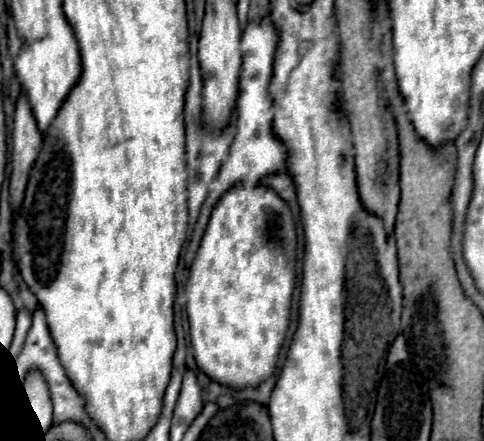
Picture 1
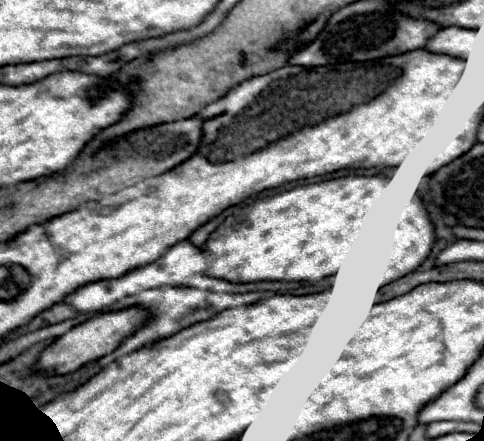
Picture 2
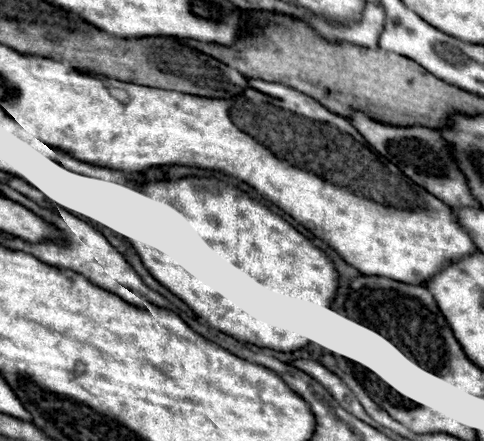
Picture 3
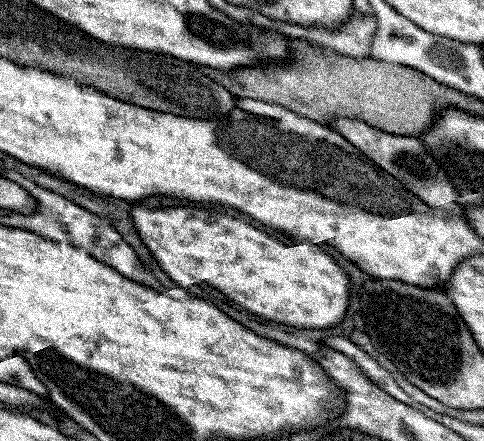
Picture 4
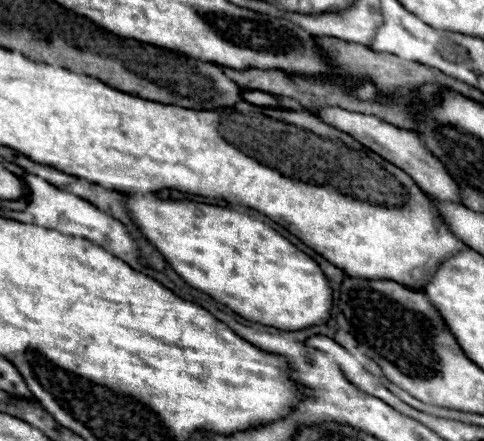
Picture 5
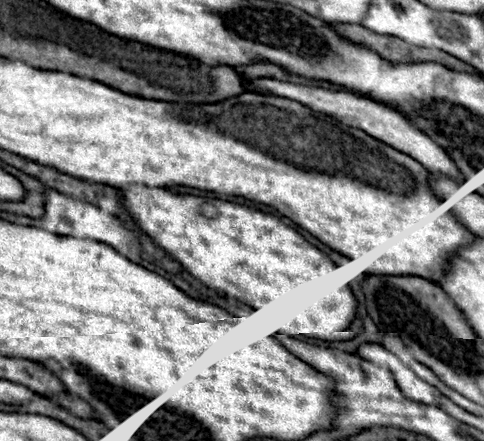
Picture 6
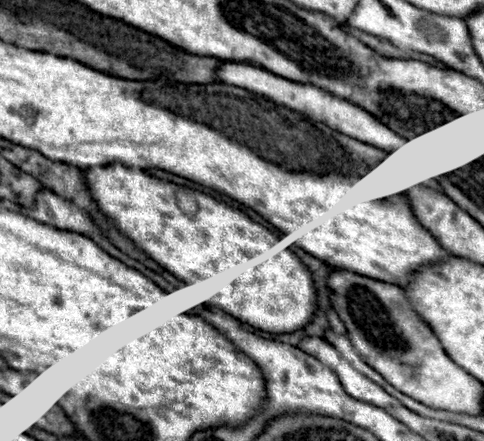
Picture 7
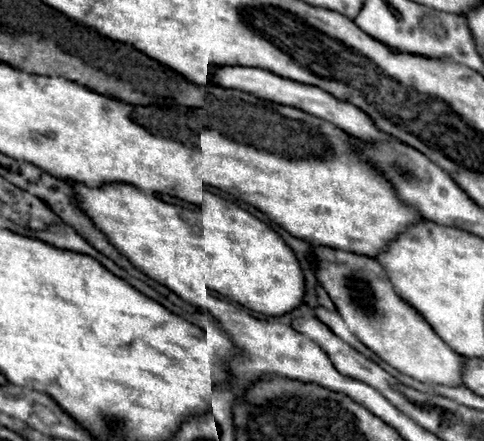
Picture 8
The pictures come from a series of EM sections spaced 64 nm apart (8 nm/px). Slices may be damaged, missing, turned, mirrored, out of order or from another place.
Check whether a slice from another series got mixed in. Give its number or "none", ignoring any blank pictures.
none

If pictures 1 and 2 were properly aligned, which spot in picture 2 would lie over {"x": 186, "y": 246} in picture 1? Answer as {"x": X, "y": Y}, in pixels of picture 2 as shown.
{"x": 290, "y": 290}

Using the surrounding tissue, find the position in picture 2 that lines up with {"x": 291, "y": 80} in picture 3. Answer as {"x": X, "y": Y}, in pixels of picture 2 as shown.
{"x": 214, "y": 85}

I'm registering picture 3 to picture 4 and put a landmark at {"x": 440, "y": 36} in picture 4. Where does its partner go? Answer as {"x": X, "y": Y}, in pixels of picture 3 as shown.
{"x": 441, "y": 31}

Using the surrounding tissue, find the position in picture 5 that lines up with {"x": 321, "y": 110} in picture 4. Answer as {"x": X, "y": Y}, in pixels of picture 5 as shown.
{"x": 332, "y": 106}

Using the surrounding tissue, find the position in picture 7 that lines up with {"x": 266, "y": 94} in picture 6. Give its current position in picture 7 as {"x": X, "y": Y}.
{"x": 253, "y": 89}

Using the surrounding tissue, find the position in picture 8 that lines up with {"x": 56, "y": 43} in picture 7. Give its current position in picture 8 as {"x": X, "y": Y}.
{"x": 64, "y": 65}

